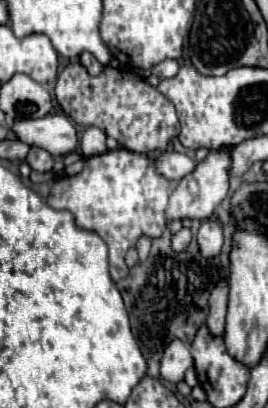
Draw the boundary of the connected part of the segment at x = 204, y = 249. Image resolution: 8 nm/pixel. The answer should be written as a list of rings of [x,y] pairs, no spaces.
[[[216,220],[202,222],[196,238],[198,238],[198,244],[200,244],[200,252],[204,256],[218,256],[220,254],[220,248],[224,244],[224,232],[222,232],[222,226]]]

